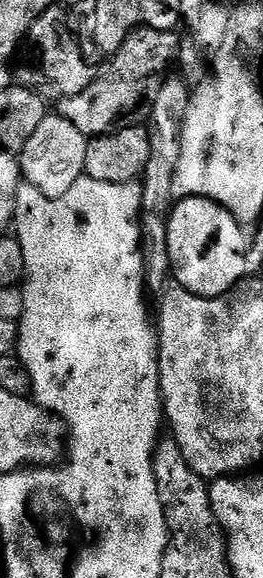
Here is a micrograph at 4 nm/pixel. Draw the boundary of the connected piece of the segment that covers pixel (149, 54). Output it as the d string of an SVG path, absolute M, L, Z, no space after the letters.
M138 27L130 33L121 50L113 54L104 62L103 68L94 76L93 81L86 89L78 93L69 93L62 96L60 116L71 123L71 127L79 127L79 131L87 138L102 137L116 129L126 129L132 125L145 125L149 118L155 95L162 83L166 81L169 68L174 68L179 57L179 37L172 29L151 29Z

